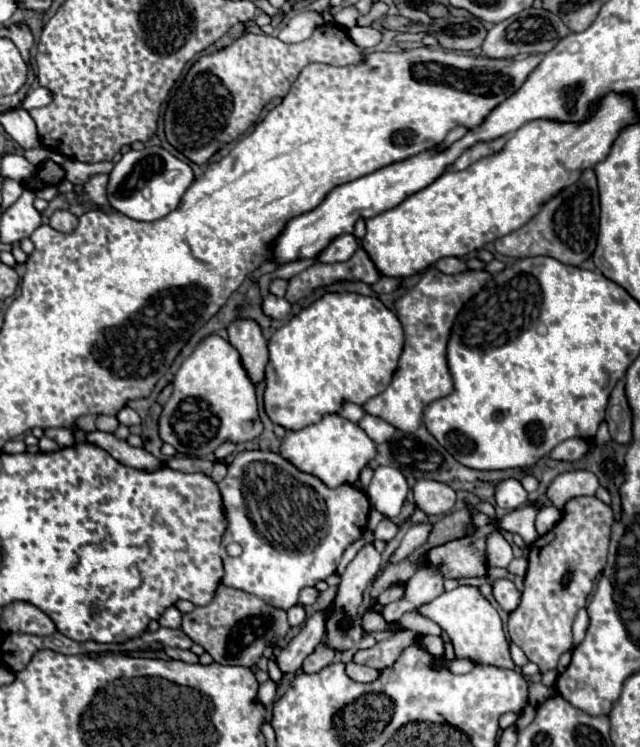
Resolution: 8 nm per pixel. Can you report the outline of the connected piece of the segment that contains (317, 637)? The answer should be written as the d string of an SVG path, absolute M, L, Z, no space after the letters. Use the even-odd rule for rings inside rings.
M325 611L315 613L307 619L305 627L297 637L289 641L289 645L277 655L277 665L283 673L297 673L303 665L303 659L313 653L313 649L321 643L325 635Z

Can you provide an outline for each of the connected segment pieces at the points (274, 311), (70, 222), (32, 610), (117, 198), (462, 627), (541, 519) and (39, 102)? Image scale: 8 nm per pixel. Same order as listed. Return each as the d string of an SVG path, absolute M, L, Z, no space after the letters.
M267 295L263 301L263 313L269 319L287 319L291 317L291 305L283 299L283 297L275 297L275 295Z
M67 209L55 211L55 213L51 215L51 219L49 219L49 225L51 225L53 229L61 231L61 233L71 233L71 231L77 227L77 223L79 223L79 219L77 219L71 211L67 211Z
M11 603L3 609L1 631L5 633L31 633L31 635L53 635L57 631L49 615L31 603Z
M145 147L141 151L129 151L115 163L109 173L107 197L113 209L137 219L137 221L157 221L179 207L181 197L193 183L193 171L187 163L173 157L163 147Z
M457 587L441 593L433 603L421 607L421 615L433 619L451 639L457 659L471 659L475 665L493 665L515 669L509 657L509 643L503 633L503 623L497 609L477 591L477 587Z
M553 505L545 506L539 511L537 519L535 519L535 527L537 527L537 533L543 536L549 532L549 529L557 523L557 519L561 518L561 512Z
M39 87L35 91L31 91L23 101L21 107L23 109L35 109L35 107L45 107L51 101L51 93L45 87Z

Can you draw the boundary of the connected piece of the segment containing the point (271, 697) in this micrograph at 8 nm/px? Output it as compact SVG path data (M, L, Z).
M267 681L259 687L259 701L265 705L265 707L271 707L275 703L275 697L277 697L277 687L273 681Z

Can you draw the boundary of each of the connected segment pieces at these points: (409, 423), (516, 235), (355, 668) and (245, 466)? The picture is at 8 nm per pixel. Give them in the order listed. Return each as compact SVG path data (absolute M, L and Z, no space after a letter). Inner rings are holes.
M429 267L419 283L399 297L393 305L397 319L405 331L405 347L399 359L399 367L393 375L391 385L377 397L369 399L363 407L369 415L381 417L405 433L417 431L423 419L423 409L449 395L453 391L453 379L447 365L447 343L451 337L451 327L459 311L491 281L489 271L465 271L459 275L445 275L437 267Z
M587 169L581 179L567 189L563 189L557 197L553 197L545 207L521 229L501 237L495 241L495 249L507 257L539 257L547 255L567 265L581 265L595 251L599 231L599 195L597 195L597 179L595 171Z
M347 663L347 675L353 681L361 681L361 683L373 683L381 677L381 673L377 669L371 669L371 667L365 667L359 663Z
M271 451L237 453L225 479L219 483L219 491L227 511L227 531L221 541L221 557L223 565L227 565L223 585L249 591L281 609L297 605L303 587L315 585L335 573L347 545L359 539L367 529L367 515L371 509L369 499L361 489L355 489L353 485L329 489L319 477L299 471L291 461ZM229 543L239 543L243 553L239 557L229 557L225 553Z

